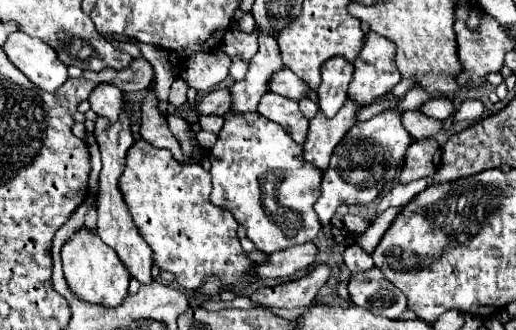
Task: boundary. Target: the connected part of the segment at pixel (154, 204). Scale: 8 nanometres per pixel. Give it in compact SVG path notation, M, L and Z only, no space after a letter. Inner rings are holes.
M140 138L126 152L126 166L118 178L118 188L138 234L154 250L156 266L176 274L176 282L182 288L196 290L210 274L230 278L236 292L246 288L246 282L240 282L242 270L246 270L252 260L236 236L238 222L228 210L210 202L210 172L200 164L194 160L192 164L178 164L170 158L168 150L154 148Z

